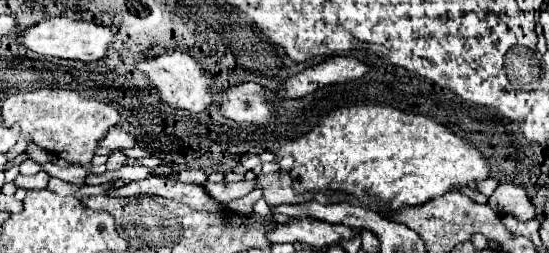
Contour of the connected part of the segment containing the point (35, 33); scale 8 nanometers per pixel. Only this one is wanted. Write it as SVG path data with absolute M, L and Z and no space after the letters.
M49 18L41 20L33 28L21 34L21 42L31 48L37 54L43 56L57 56L57 58L71 58L71 60L83 60L93 62L105 58L107 50L115 42L115 32L105 24L85 22L85 20L73 20L73 18Z

